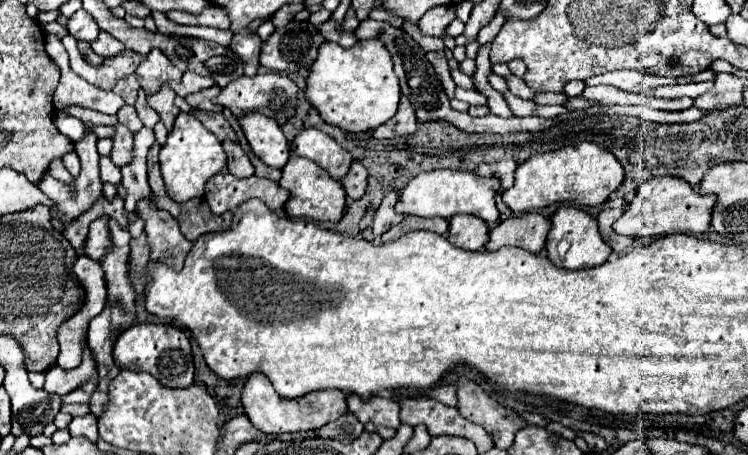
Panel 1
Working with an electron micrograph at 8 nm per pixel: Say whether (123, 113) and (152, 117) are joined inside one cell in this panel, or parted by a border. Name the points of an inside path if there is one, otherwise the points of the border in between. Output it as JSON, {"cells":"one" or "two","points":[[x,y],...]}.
{"cells":"two","points":[[134,105],[134,108],[136,109],[136,112],[138,113],[140,120],[144,123],[144,127]]}

